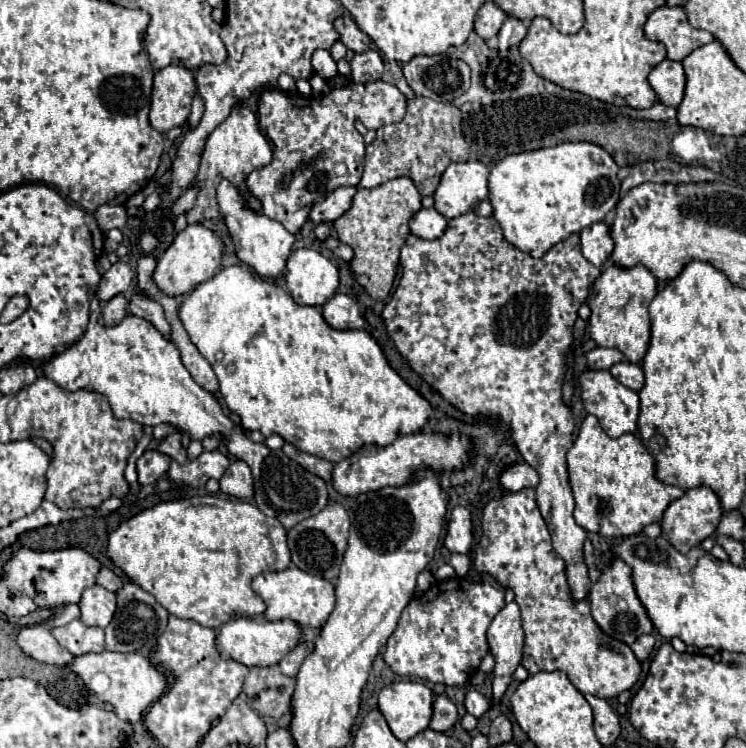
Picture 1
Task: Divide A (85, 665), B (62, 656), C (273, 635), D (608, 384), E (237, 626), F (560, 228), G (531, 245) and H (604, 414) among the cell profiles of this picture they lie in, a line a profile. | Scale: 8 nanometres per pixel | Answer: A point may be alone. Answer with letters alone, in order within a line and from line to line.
A
B
C E
D H
F G

